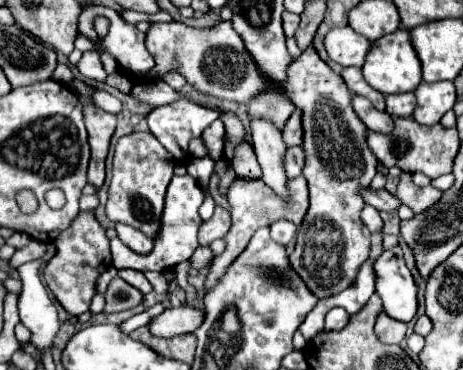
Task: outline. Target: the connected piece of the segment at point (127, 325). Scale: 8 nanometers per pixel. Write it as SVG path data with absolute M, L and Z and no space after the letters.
M157 302L157 304L155 304L155 306L151 306L149 310L145 310L145 312L141 312L141 314L135 314L135 316L131 316L127 322L123 322L123 324L121 324L121 330L125 330L125 332L129 334L129 332L133 332L135 328L145 326L151 318L159 316L163 310L165 310L165 308L163 308L163 304L161 304L161 302Z

